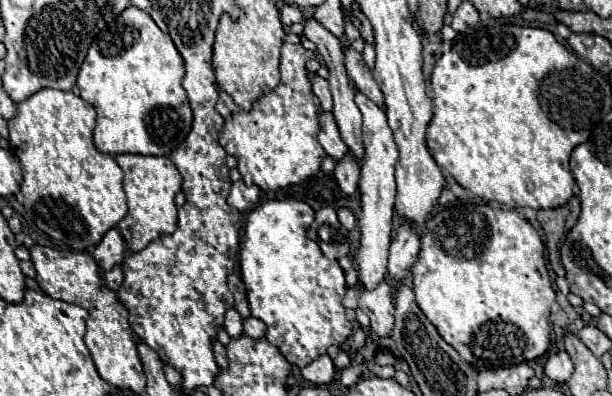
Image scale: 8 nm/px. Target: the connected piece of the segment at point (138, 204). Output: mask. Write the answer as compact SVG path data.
M119 154L117 164L125 172L123 190L127 194L127 216L119 222L119 232L131 252L143 250L151 240L161 234L171 234L177 228L175 194L181 190L181 174L167 156L143 156L143 154Z

